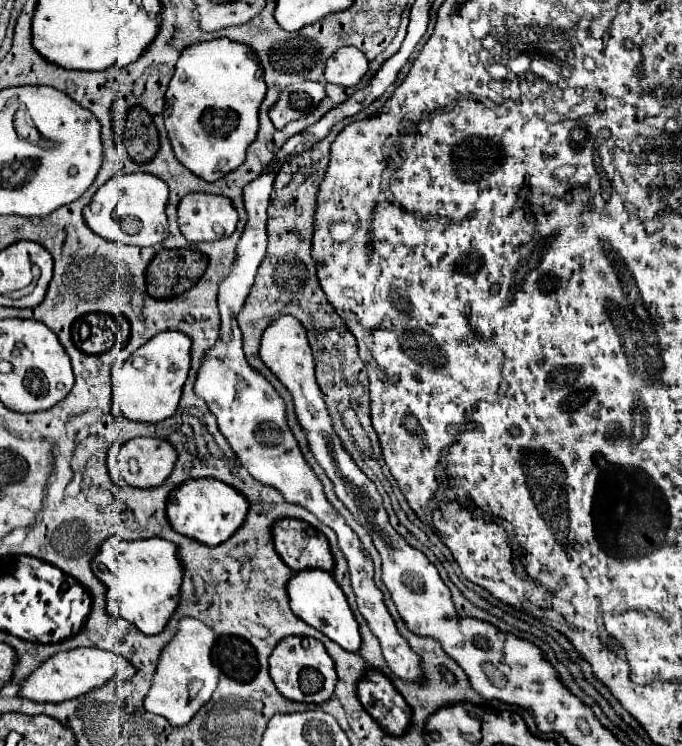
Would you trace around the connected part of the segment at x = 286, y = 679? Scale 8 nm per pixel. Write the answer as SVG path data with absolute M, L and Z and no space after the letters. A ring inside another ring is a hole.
M287 636L275 646L275 650L269 656L269 674L275 688L285 698L297 702L309 702L309 704L321 704L329 700L337 684L337 672L333 660L325 652L323 644L319 640L309 638L309 646L305 648L301 636Z

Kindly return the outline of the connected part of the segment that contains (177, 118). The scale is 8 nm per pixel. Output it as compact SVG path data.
M229 38L193 44L181 54L165 94L165 128L175 158L195 176L217 182L245 162L247 146L257 136L259 104L267 90L259 70L255 54Z

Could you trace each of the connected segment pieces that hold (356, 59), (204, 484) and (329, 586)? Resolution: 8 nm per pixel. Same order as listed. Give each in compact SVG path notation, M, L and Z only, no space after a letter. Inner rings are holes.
M341 46L325 62L325 80L339 86L355 86L365 76L369 62L355 46Z
M211 478L187 480L179 484L171 492L171 496L175 498L175 502L167 504L167 520L171 528L199 544L219 546L233 536L233 532L241 526L241 522L245 522L245 514L247 514L245 498L241 498L241 494L237 494L235 488L229 488L223 482Z
M301 570L295 572L287 580L287 594L289 594L289 606L297 618L301 618L305 624L317 628L323 632L329 640L337 642L341 648L355 652L361 646L361 634L359 624L347 604L347 598L339 584L333 580L333 576L325 570Z

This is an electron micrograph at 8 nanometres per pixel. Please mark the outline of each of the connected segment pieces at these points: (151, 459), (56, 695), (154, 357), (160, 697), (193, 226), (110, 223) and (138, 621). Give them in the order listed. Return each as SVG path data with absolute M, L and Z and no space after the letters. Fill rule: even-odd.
M133 438L121 444L117 462L121 478L133 488L155 488L175 466L175 450L159 438Z
M75 648L69 652L57 652L51 658L47 658L39 668L35 668L19 686L19 696L29 698L33 702L63 702L77 698L81 694L87 694L89 690L103 686L109 678L117 674L121 666L129 666L129 662L123 662L121 656L101 650L101 648Z
M171 330L165 334L157 334L145 346L141 346L129 360L115 364L111 370L111 380L113 380L111 410L113 410L113 414L121 416L125 420L147 422L147 424L157 424L157 422L173 416L177 410L179 398L181 398L183 384L187 380L189 350L191 350L189 338L185 338L185 334ZM135 356L147 358L147 366L143 370L135 370L131 366L131 360Z
M181 618L177 624L177 634L169 640L165 650L159 654L157 660L157 674L153 676L151 690L147 692L143 706L147 712L165 716L173 726L185 726L197 710L211 698L213 690L217 688L219 668L211 660L211 648L215 644L215 632L205 626L197 618ZM195 680L201 680L201 690L195 698L189 696L187 686Z
M187 194L177 206L177 222L189 242L213 242L235 232L237 210L229 198Z
M143 172L115 176L95 192L89 206L83 208L83 218L85 218L85 224L97 236L101 236L105 240L133 244L133 246L157 246L169 234L167 216L165 216L167 196L169 196L169 188L157 176L143 174ZM125 218L129 218L127 232L121 226L121 220L125 220Z
M111 536L99 546L99 552L91 562L91 570L107 590L109 616L119 616L131 622L147 636L159 634L165 628L165 622L179 602L181 562L177 562L177 546L163 538L127 542L119 536Z

